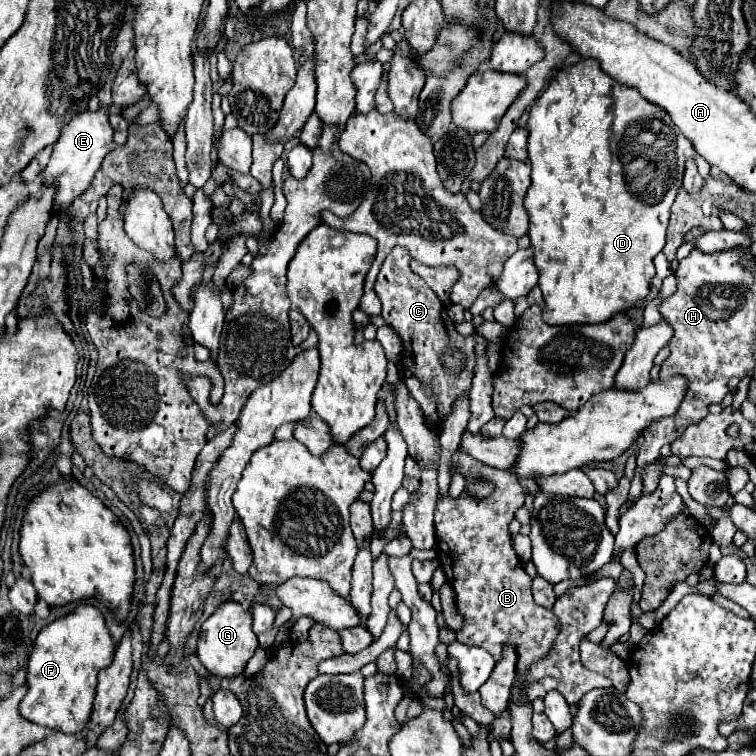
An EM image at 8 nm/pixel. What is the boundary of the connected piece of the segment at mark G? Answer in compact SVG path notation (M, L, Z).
M222 602L214 610L214 614L202 624L196 654L210 674L220 678L232 678L244 672L246 662L254 656L256 648L258 648L258 638L252 632L252 614L244 610L238 602Z

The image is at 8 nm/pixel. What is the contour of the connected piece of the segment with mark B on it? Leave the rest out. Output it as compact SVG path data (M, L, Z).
M454 454L452 470L458 468L466 480L492 480L496 490L486 500L474 500L466 496L466 492L462 492L460 498L444 496L436 506L434 526L438 560L448 584L456 592L456 608L464 616L464 628L456 634L456 640L484 648L496 660L500 660L500 650L504 644L516 646L518 674L522 674L546 656L558 634L554 612L534 602L530 592L530 576L524 572L508 534L508 524L514 518L514 510L524 504L524 490L512 472L480 464L468 454Z

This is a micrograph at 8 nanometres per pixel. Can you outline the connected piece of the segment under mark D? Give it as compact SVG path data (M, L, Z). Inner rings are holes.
M580 60L578 64L564 68L554 76L554 80L546 88L546 92L536 100L536 104L530 110L528 132L530 132L528 156L530 156L530 164L532 164L532 184L524 196L524 208L526 208L528 218L530 218L528 236L530 236L530 246L534 250L534 264L536 264L538 274L540 274L538 288L542 290L544 304L546 304L544 306L544 322L548 322L550 326L602 324L604 320L608 320L616 314L626 314L634 306L642 304L650 292L652 278L656 276L652 260L664 248L664 236L666 236L666 228L668 228L670 206L676 198L676 192L682 186L684 162L686 162L686 158L694 156L692 144L678 132L678 128L672 124L670 116L664 110L660 112L660 108L656 104L650 104L648 100L644 100L640 96L640 92L636 92L636 88L628 88L624 84L618 84L610 76L606 76L602 72L602 68L596 64L596 60ZM628 126L638 126L640 130L654 130L656 140L648 146L638 144L636 138L630 136L630 130L626 130L626 134L624 134L624 128L628 128ZM644 176L652 176L652 180L646 182Z

